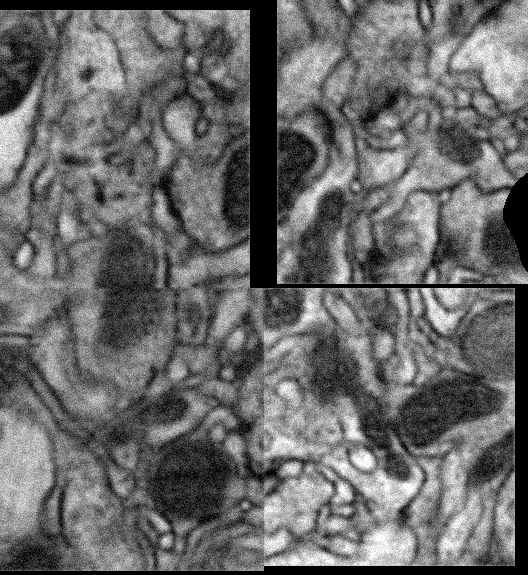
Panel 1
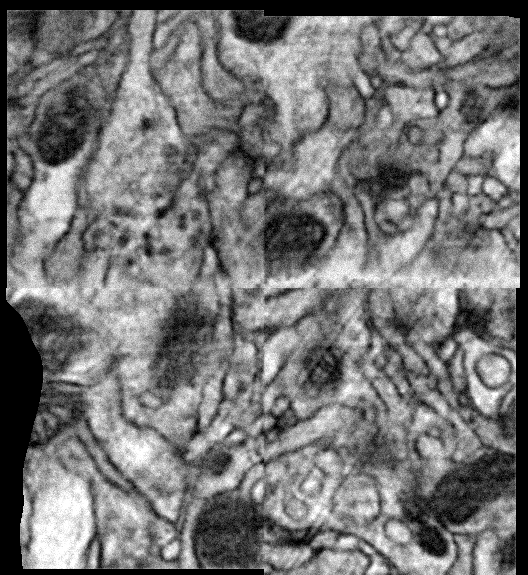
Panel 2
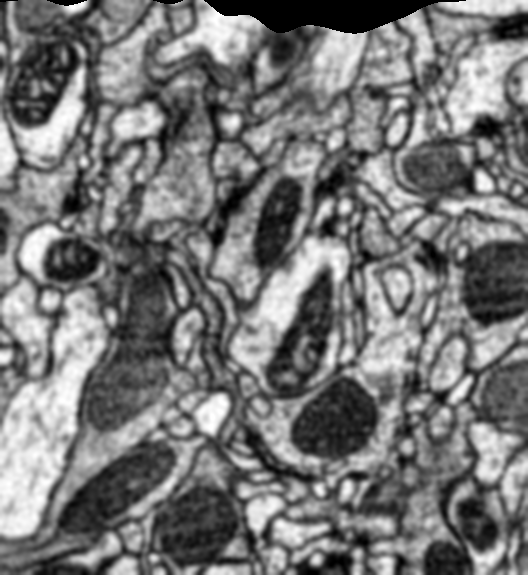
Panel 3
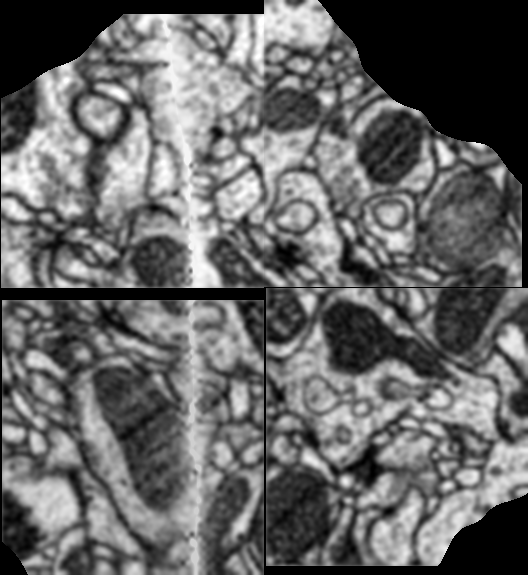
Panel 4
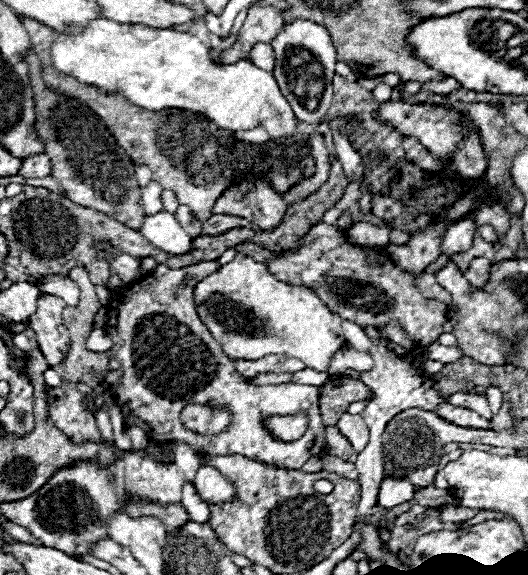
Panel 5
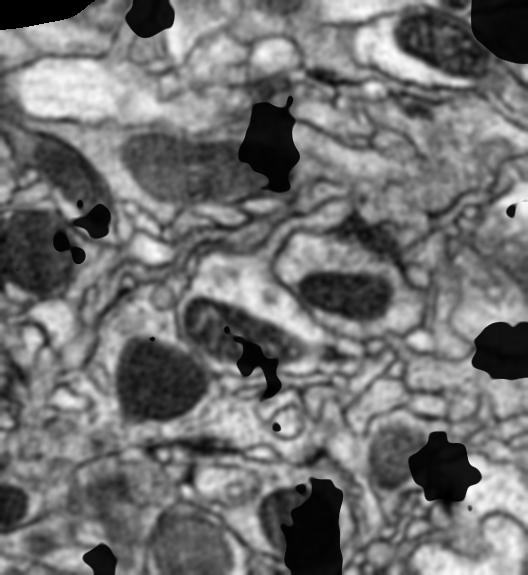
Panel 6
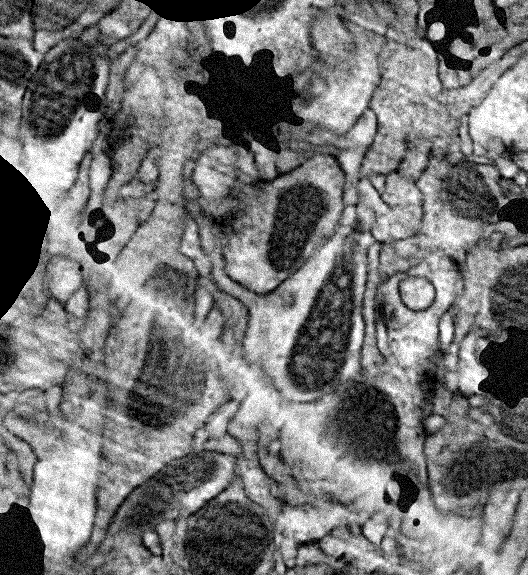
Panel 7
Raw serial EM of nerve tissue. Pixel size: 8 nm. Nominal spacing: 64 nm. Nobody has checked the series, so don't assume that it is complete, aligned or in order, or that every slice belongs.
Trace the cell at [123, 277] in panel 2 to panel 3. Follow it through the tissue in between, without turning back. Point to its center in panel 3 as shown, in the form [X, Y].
[118, 175]

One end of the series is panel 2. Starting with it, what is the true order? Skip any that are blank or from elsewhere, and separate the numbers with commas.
2, 1, 4, 7, 6, 3, 5

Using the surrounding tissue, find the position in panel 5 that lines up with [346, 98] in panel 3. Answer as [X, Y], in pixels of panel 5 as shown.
[490, 362]

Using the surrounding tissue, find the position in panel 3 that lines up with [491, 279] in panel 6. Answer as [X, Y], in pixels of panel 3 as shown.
[289, 84]

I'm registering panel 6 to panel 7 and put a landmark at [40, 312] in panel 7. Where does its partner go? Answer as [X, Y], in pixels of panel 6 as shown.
[237, 40]

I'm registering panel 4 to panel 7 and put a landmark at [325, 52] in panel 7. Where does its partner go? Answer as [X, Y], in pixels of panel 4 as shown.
[93, 125]

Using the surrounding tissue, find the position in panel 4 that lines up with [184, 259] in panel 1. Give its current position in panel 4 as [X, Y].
[174, 363]

